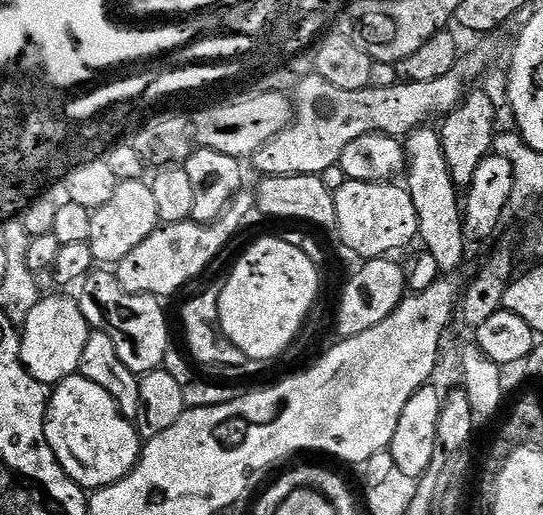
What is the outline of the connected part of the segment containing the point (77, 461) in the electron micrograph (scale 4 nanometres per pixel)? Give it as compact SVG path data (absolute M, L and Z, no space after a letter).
M85 375L68 376L50 391L45 436L61 468L84 491L94 492L121 480L139 462L138 430L113 404L113 396Z

